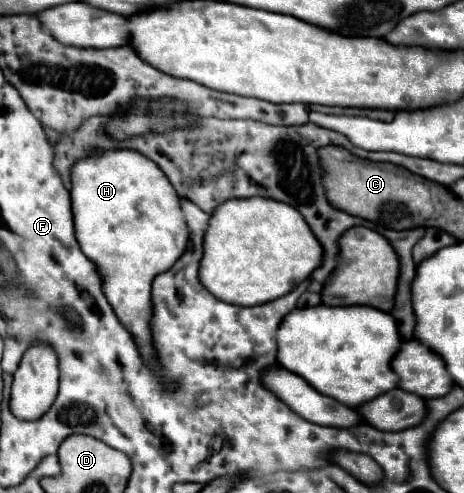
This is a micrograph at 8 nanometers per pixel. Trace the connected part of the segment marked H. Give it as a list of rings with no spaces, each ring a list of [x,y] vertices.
[[[108,151],[86,157],[72,167],[72,211],[76,239],[84,255],[96,265],[102,277],[102,289],[120,323],[132,333],[146,365],[160,367],[158,351],[152,339],[152,279],[164,273],[184,255],[188,247],[188,225],[180,209],[180,197],[160,167],[138,151]]]

